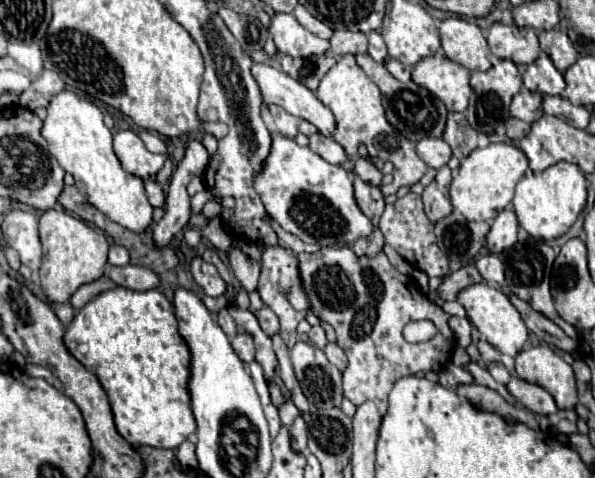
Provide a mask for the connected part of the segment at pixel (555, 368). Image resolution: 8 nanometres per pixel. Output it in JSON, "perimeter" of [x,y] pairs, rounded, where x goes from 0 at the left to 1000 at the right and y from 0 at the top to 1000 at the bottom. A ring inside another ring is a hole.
{"perimeter":[[[901,722],[881,730],[867,747],[867,780],[874,793],[914,810],[931,831],[938,856],[968,851],[971,826],[968,826],[965,776],[921,722]],[[961,818],[965,818],[965,843],[961,843]]]}

